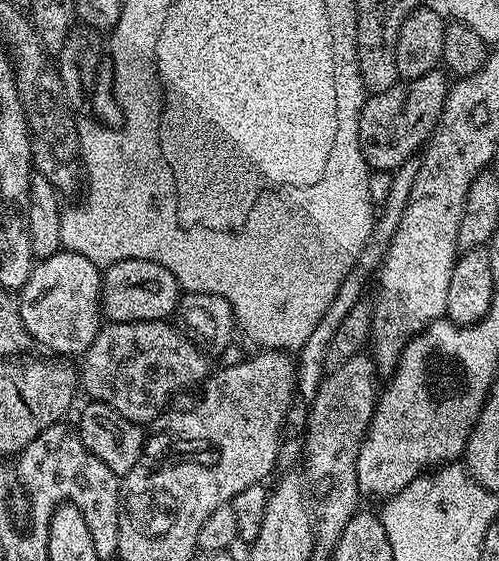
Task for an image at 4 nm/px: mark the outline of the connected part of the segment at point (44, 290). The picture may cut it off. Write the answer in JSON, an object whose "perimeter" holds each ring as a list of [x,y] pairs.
{"perimeter":[[[64,248],[34,265],[29,279],[19,291],[19,305],[23,324],[38,347],[46,346],[49,349],[46,351],[57,356],[81,356],[87,348],[91,348],[103,325],[102,273],[102,267],[87,260],[87,256],[79,256],[79,252]]]}

